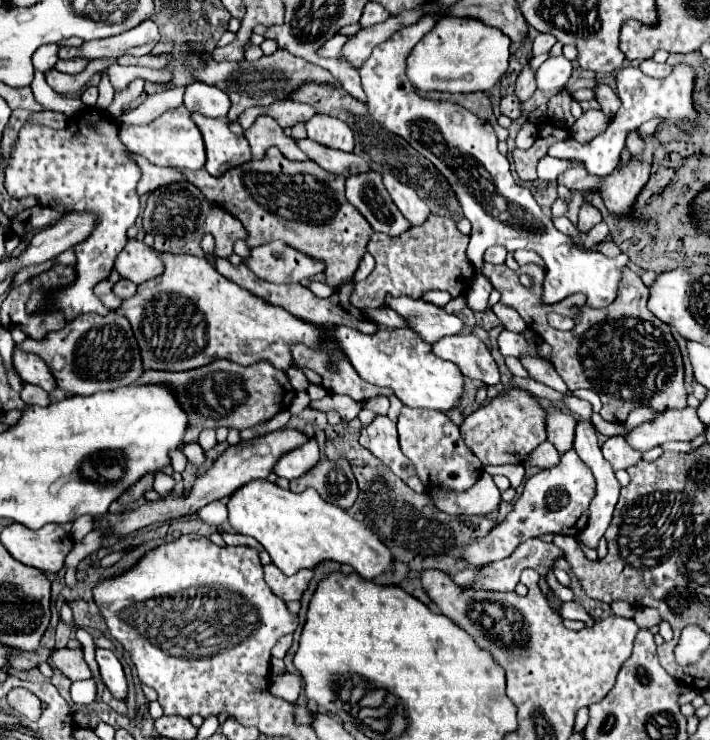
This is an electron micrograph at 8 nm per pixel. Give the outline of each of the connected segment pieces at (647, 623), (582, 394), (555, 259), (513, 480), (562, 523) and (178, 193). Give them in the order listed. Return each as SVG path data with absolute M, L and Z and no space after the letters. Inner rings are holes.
M641 608L641 610L637 610L633 620L639 624L639 628L651 628L651 626L659 624L661 616L659 616L659 612L655 608Z
M575 390L573 396L583 398L583 400L589 400L591 406L593 406L593 412L599 412L599 410L601 410L601 400L599 400L599 396L597 396L593 390Z
M429 12L423 14L415 24L401 28L399 32L395 32L389 40L381 42L373 54L369 56L369 60L365 60L363 68L361 68L361 82L363 82L363 90L367 96L367 108L369 114L383 124L385 128L389 128L389 132L405 138L417 152L421 152L431 164L435 164L435 168L445 176L445 180L449 182L451 190L455 192L455 198L463 210L463 216L471 222L471 242L465 250L469 264L473 266L475 272L483 270L483 252L489 246L501 244L505 246L509 252L513 250L533 250L537 252L545 266L547 266L547 278L543 284L543 302L559 302L563 300L567 294L573 292L583 292L587 296L587 304L591 308L605 308L609 306L609 302L615 298L617 294L617 284L619 284L619 274L621 268L629 264L629 256L627 254L619 254L617 258L607 258L601 252L593 252L593 250L583 250L579 248L569 236L561 234L551 218L547 218L539 204L535 202L535 198L531 196L531 192L523 186L519 186L509 170L509 160L507 156L503 156L497 150L497 134L491 128L489 122L481 120L479 116L475 116L473 112L469 112L467 108L459 106L459 104L451 104L445 100L429 100L423 98L415 92L413 84L407 80L405 76L405 58L411 52L411 48L435 26L435 22L441 16L437 16L437 12Z
M506 464L500 466L485 466L485 472L495 476L495 474L503 474L510 481L512 488L516 489L523 481L525 476L525 467L521 464Z
M575 450L565 452L561 462L549 470L541 470L525 482L521 498L513 504L507 518L497 524L485 538L471 542L463 548L463 558L473 566L483 566L493 560L509 556L523 540L543 534L567 534L577 536L583 532L589 518L589 502L595 496L595 480L585 468Z
M189 182L171 184L167 188L159 188L149 194L143 212L143 230L153 232L155 250L173 252L173 254L193 254L193 256L205 256L201 250L203 234L213 234L215 256L221 258L233 254L233 242L237 238L245 238L245 230L241 228L241 222L223 208L205 202L205 196L199 192L199 188Z

